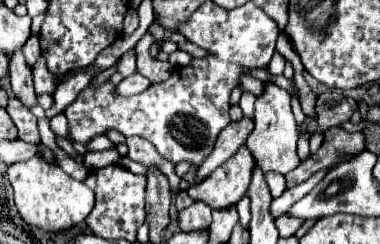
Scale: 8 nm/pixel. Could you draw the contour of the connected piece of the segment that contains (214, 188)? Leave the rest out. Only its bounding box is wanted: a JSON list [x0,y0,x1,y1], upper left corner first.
[188,147,254,209]

